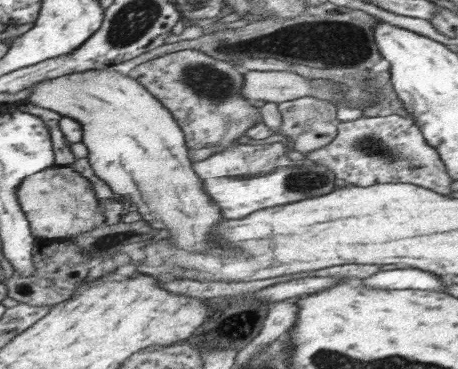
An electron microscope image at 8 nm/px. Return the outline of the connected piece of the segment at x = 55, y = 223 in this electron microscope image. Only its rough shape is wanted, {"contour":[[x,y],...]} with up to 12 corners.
{"contour":[[69,165],[18,188],[34,235],[76,237],[107,220],[93,182]]}

